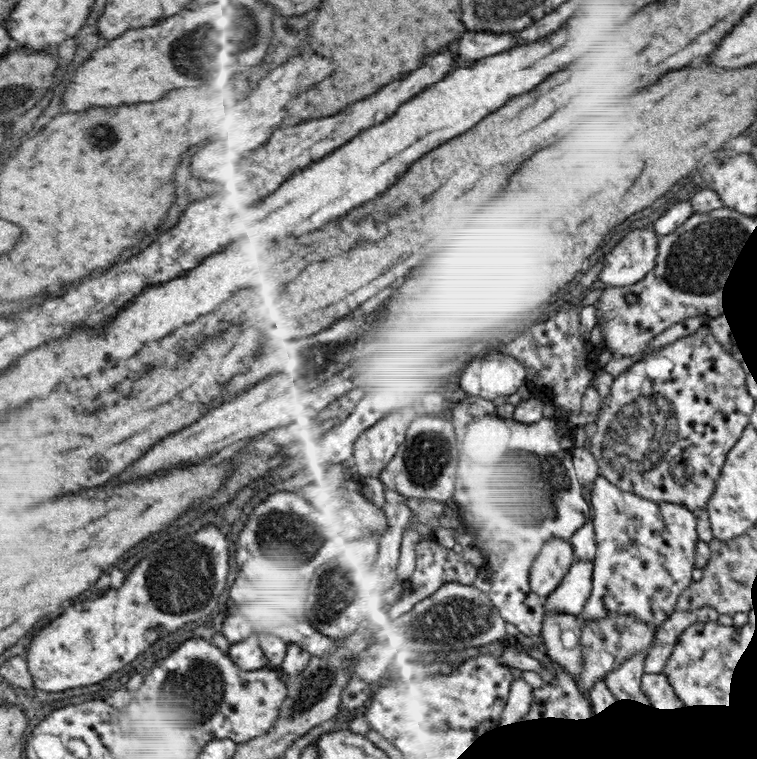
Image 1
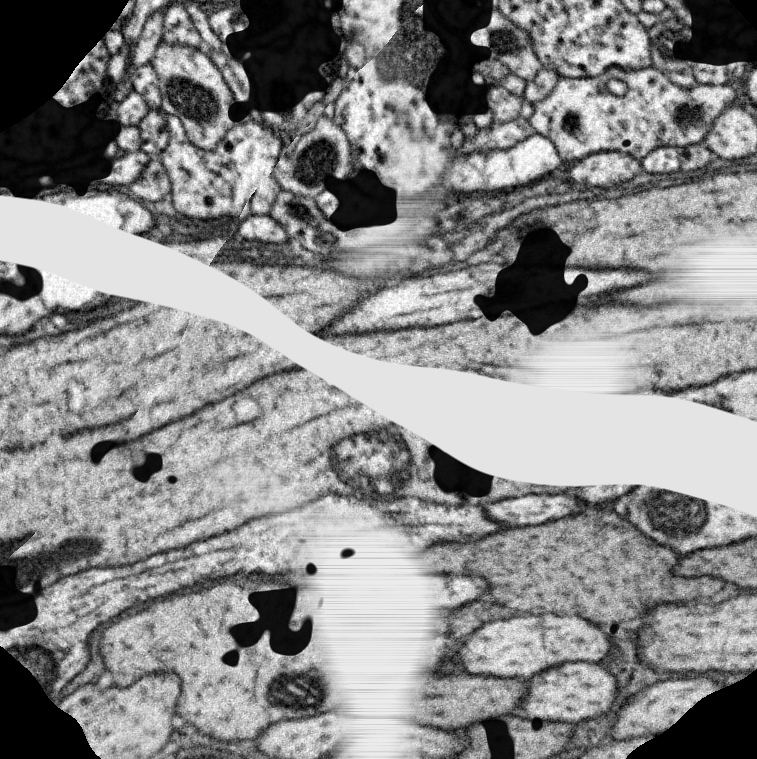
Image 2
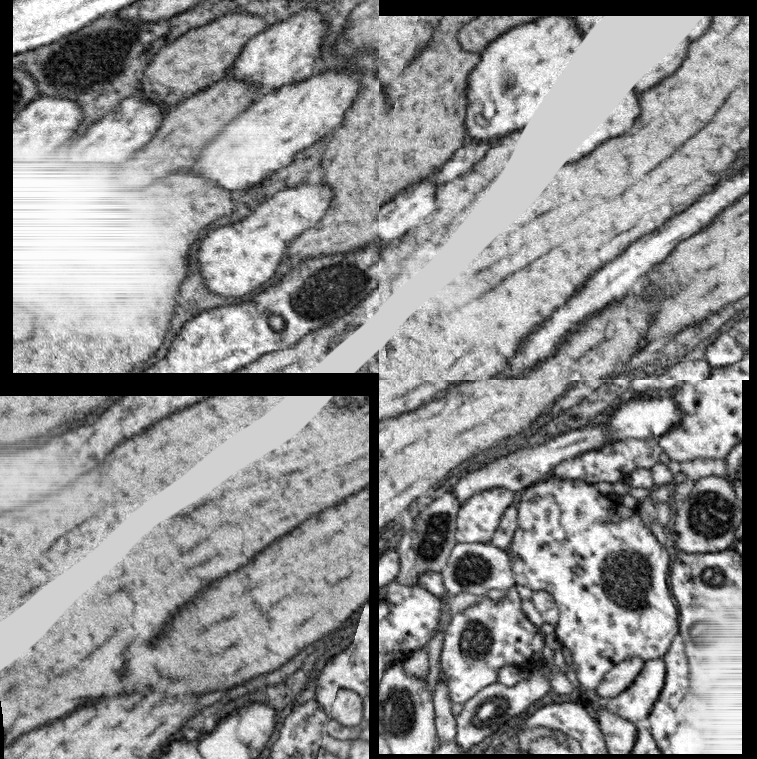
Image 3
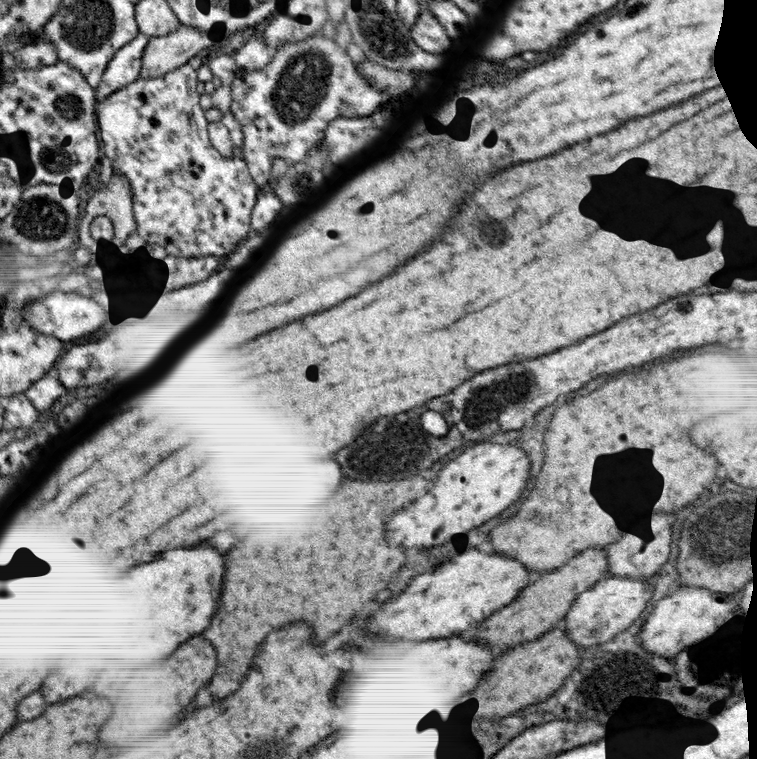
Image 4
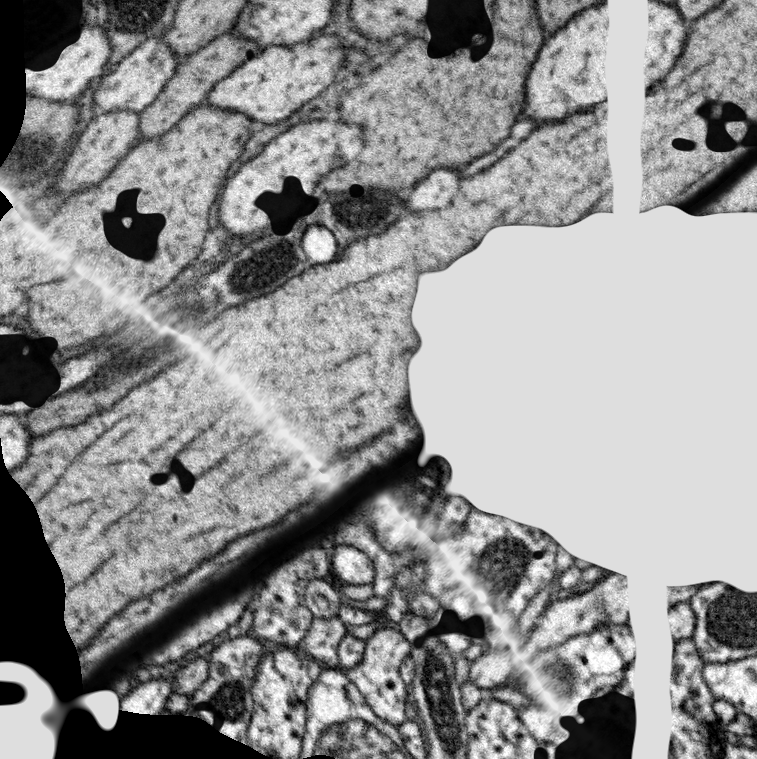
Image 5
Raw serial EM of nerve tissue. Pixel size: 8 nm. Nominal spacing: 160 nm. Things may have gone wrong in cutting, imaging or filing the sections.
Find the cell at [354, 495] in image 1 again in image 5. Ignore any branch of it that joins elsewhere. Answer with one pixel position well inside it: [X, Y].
[484, 577]

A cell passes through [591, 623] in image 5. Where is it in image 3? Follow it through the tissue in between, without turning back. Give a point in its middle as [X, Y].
[614, 682]

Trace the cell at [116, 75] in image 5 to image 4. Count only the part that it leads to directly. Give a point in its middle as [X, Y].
[599, 613]

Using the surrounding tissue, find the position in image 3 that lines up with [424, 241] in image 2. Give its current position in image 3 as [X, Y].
[506, 434]

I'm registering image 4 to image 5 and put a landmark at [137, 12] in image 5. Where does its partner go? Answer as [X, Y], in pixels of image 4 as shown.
[629, 658]

